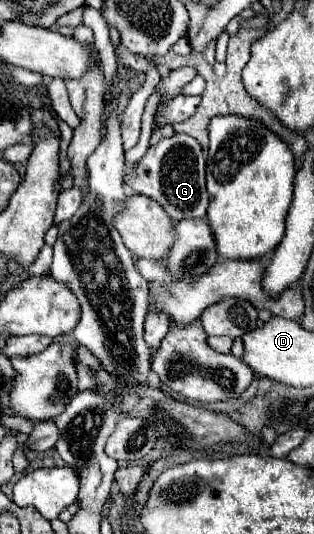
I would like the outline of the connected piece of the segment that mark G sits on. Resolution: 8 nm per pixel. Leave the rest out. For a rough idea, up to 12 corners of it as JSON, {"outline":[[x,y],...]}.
{"outline":[[192,136],[148,148],[124,184],[174,222],[206,216],[206,158]]}

